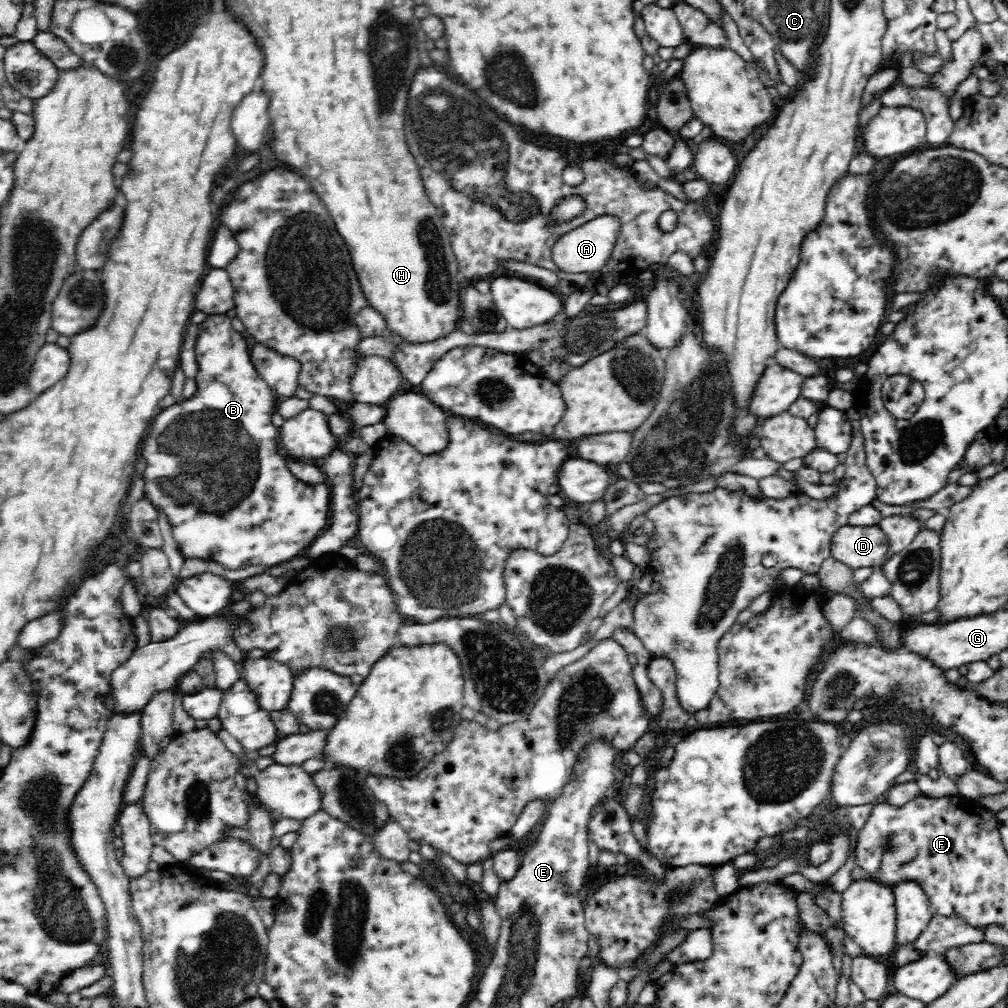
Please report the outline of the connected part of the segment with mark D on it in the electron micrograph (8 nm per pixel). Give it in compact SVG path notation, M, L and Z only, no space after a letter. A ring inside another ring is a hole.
M842 525L833 534L831 555L850 566L880 568L890 550L890 539L880 525Z

